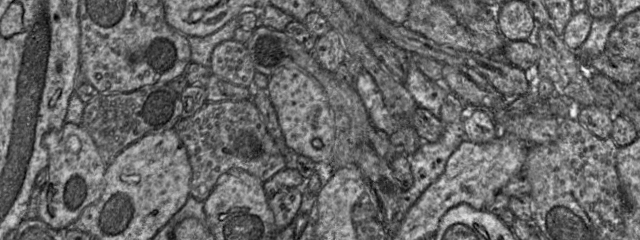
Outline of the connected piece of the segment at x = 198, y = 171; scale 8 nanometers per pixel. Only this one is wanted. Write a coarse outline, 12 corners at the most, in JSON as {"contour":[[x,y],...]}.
{"contour":[[252,99],[207,102],[173,127],[204,201],[231,169],[288,167]]}

